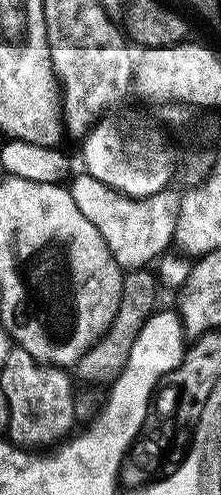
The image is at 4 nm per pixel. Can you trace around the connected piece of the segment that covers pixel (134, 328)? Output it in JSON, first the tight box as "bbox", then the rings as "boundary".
{"bbox":[73,268,157,386],"boundary":[[[136,268],[124,275],[123,297],[121,306],[117,306],[117,318],[113,318],[109,330],[74,365],[73,372],[76,377],[79,375],[83,380],[92,380],[93,383],[104,386],[115,383],[115,379],[123,373],[123,367],[129,358],[129,352],[133,350],[133,342],[137,342],[141,326],[156,311],[155,288],[157,289],[156,273],[147,268]]]}

